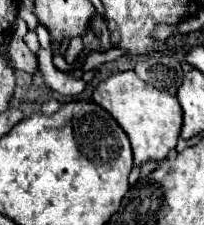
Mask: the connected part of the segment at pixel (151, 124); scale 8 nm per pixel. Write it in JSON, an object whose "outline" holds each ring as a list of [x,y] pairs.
{"outline":[[[123,71],[101,81],[93,91],[93,101],[97,105],[103,105],[105,111],[119,123],[119,127],[127,131],[137,167],[147,161],[163,161],[169,151],[175,149],[183,123],[179,101],[167,91],[157,91],[149,83],[141,81],[135,71]]]}

